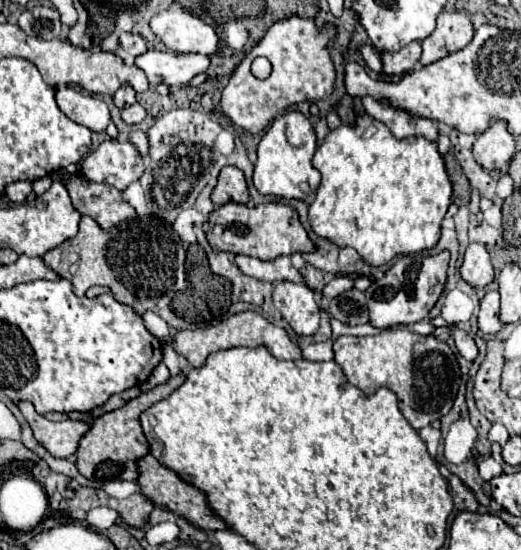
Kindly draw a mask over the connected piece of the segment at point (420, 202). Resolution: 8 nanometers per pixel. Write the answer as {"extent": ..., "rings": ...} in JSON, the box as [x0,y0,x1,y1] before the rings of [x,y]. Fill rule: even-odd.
{"extent":[308,115,452,265],"rings":[[[360,115],[354,125],[332,129],[318,147],[312,163],[322,175],[316,199],[308,211],[308,221],[316,235],[342,247],[354,247],[370,265],[382,265],[396,255],[418,253],[438,243],[440,223],[452,203],[452,183],[444,157],[434,141],[426,137],[394,139],[384,123],[370,115]]]}

